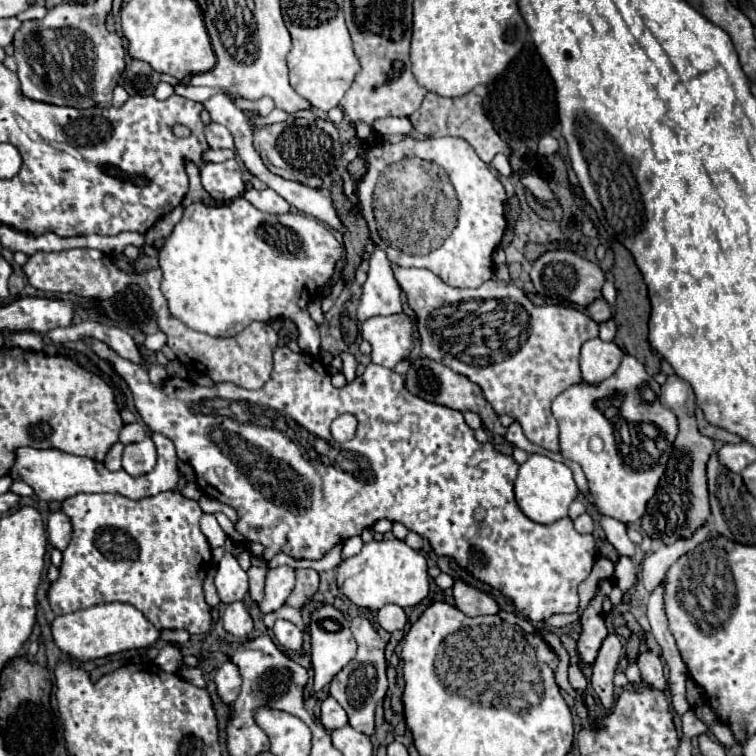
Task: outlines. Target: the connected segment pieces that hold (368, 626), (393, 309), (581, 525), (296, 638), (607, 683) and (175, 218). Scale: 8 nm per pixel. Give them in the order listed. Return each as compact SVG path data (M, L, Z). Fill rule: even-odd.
M353 618L351 622L353 638L357 640L357 656L333 678L329 684L329 694L341 704L341 708L349 716L349 724L367 736L375 734L375 706L383 700L387 692L387 676L385 676L385 640L377 634L373 624L367 618Z
M375 246L369 262L369 276L357 308L357 320L365 322L373 316L391 314L403 314L401 290L393 276L393 264L387 260L385 252Z
M587 512L581 514L581 516L577 516L573 520L573 524L575 524L575 530L581 532L581 534L591 534L593 532L593 518Z
M277 620L273 626L275 640L293 654L303 654L303 632L289 620Z
M609 634L599 650L599 656L595 660L595 666L591 668L593 670L593 690L597 692L605 712L609 712L609 708L613 706L615 702L615 686L613 686L613 676L615 676L615 670L619 666L619 658L621 658L621 652L623 652L623 646L619 642L619 638L615 634Z
M179 204L179 206L173 208L165 218L161 218L151 230L145 232L145 242L147 242L147 244L153 244L153 242L157 242L157 240L167 238L167 236L171 234L173 226L181 220L181 216L183 216L183 206Z

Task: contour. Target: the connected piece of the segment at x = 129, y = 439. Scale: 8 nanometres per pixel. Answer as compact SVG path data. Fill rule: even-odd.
M135 422L135 424L127 424L121 434L119 434L119 442L121 444L133 444L133 442L141 442L145 438L145 428Z

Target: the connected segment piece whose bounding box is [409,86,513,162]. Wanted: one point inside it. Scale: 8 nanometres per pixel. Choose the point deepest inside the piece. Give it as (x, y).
(464, 116)

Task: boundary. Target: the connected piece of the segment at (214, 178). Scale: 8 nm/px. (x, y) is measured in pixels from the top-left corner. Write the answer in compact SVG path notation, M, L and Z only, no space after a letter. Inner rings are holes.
M225 160L221 164L205 164L201 168L203 188L215 200L233 200L245 192L245 184L241 180L241 168L237 160Z

